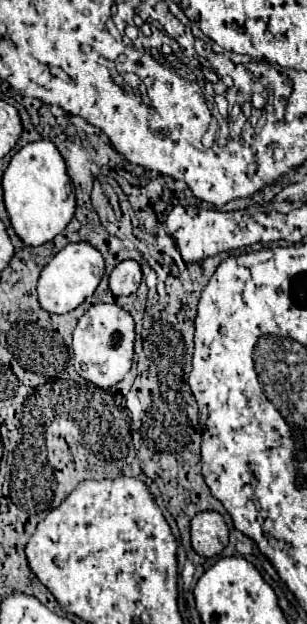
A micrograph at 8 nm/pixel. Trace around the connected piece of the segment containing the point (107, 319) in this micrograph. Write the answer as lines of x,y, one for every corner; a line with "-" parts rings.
93,305
73,331
73,365
75,371
89,383
107,389
119,383
133,365
135,325
133,317
119,305

